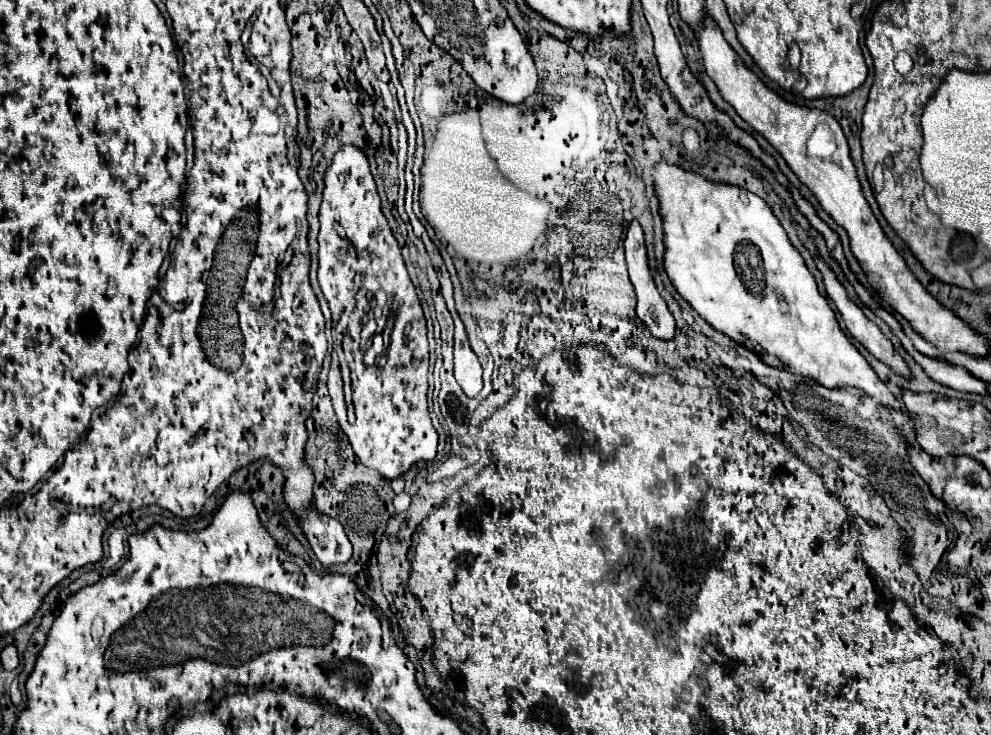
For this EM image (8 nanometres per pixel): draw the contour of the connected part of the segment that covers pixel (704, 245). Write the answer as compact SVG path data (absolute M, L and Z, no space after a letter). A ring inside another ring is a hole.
M658 162L654 170L654 192L660 202L664 228L664 270L680 296L690 302L712 328L754 350L770 366L786 366L792 372L816 378L826 388L860 388L878 404L900 410L894 394L842 332L834 310L828 306L826 298L820 296L804 258L790 244L772 208L760 196L726 182L712 182L702 174L666 162ZM782 300L786 302L786 312L782 312Z

